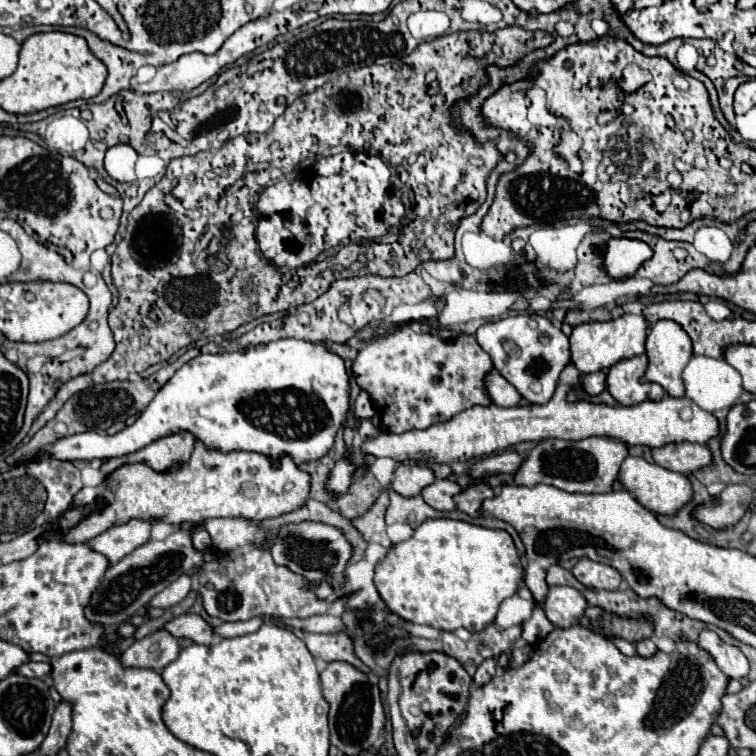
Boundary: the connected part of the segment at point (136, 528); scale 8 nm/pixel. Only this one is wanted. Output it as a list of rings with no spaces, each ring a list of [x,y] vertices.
[[[129,520],[125,524],[115,524],[101,532],[99,536],[91,538],[87,546],[93,552],[107,556],[109,564],[113,564],[131,554],[137,546],[149,542],[153,524],[155,520]]]

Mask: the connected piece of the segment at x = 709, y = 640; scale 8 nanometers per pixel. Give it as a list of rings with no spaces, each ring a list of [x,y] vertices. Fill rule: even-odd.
[[[703,630],[699,634],[699,648],[703,648],[719,666],[719,670],[729,678],[745,678],[749,674],[749,662],[743,652],[719,640],[715,632]]]

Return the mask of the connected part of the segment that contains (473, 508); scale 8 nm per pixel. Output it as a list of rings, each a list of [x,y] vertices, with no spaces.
[[[471,484],[467,490],[463,490],[459,496],[455,496],[457,508],[469,516],[483,516],[481,504],[487,498],[493,498],[493,490],[487,484]]]

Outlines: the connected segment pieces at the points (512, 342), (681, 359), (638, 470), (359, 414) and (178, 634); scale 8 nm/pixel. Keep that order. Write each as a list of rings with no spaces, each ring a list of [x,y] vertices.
[[[517,314],[499,322],[485,324],[475,334],[479,346],[491,356],[493,366],[511,382],[517,392],[531,404],[545,404],[551,400],[561,370],[571,364],[569,338],[539,314]]]
[[[659,320],[651,326],[645,346],[647,346],[647,356],[649,356],[649,368],[645,372],[645,378],[649,382],[661,384],[669,396],[683,398],[685,386],[681,380],[681,372],[687,366],[689,358],[693,356],[693,348],[691,348],[691,340],[689,340],[687,332],[679,324],[675,324],[673,320]]]
[[[629,456],[625,458],[625,462],[621,464],[621,472],[619,472],[619,480],[627,490],[633,490],[637,494],[637,500],[651,512],[655,514],[673,514],[675,510],[679,510],[693,494],[691,490],[691,482],[685,474],[679,472],[671,472],[665,470],[657,464],[649,464],[643,458],[635,458]]]
[[[361,392],[359,398],[355,400],[353,404],[353,414],[357,420],[371,420],[375,416],[375,406],[373,402],[369,400],[369,394],[367,392]]]
[[[183,614],[173,620],[169,620],[163,630],[171,632],[175,638],[187,638],[197,644],[211,644],[213,642],[213,630],[205,620],[197,614]]]

